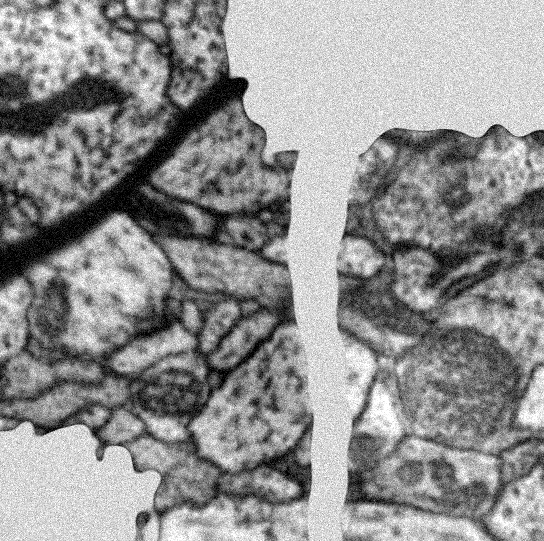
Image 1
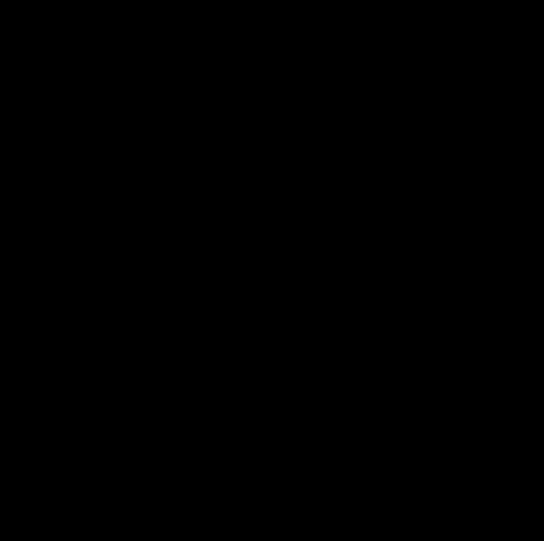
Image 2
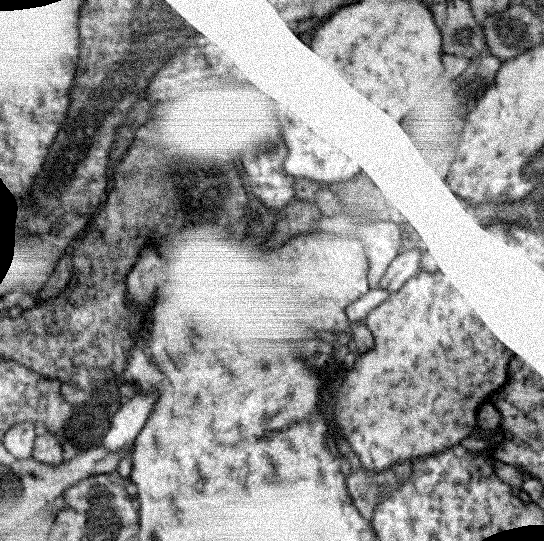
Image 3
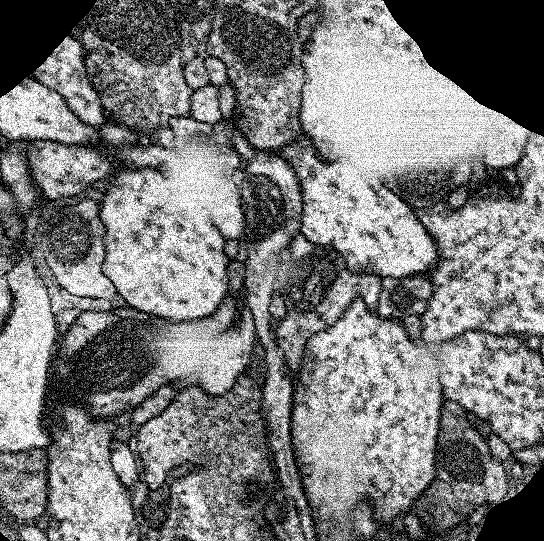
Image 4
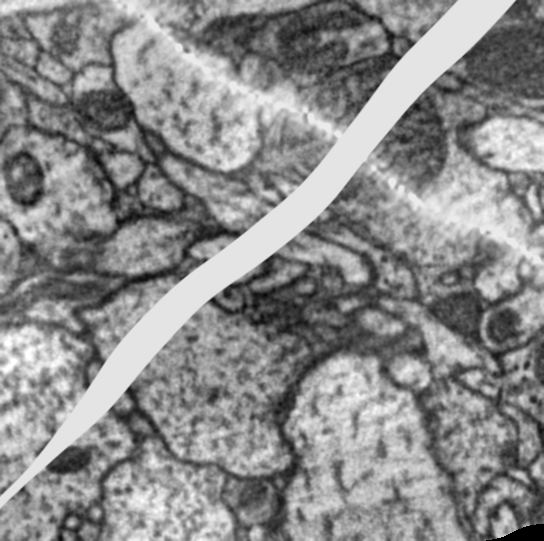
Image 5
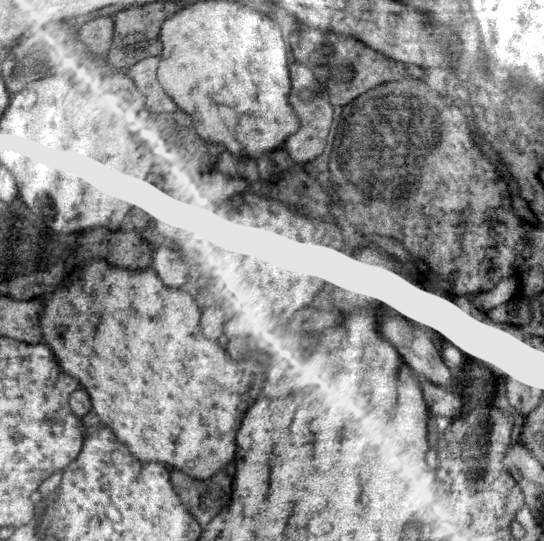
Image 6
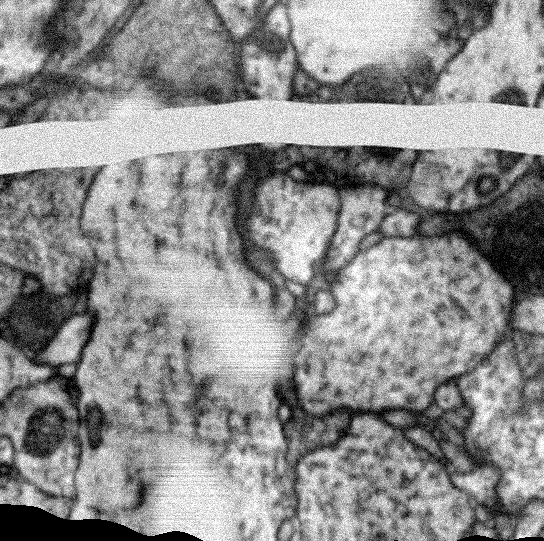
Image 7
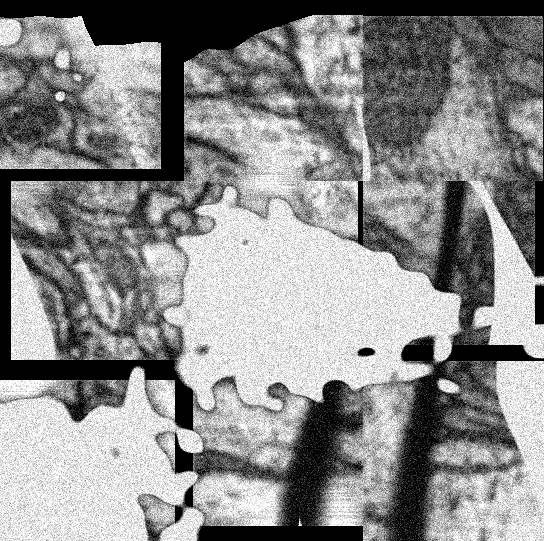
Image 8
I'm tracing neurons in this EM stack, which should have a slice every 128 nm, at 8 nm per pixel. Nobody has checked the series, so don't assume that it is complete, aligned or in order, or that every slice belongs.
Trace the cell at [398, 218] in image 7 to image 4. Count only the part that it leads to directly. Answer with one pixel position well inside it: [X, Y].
[228, 357]

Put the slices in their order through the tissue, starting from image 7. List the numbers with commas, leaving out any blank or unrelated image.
7, 3, 6, 8, 5, 1, 4

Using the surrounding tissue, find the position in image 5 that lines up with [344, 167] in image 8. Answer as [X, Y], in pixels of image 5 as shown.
[437, 11]

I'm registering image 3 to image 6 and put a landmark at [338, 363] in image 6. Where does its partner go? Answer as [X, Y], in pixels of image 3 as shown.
[229, 395]

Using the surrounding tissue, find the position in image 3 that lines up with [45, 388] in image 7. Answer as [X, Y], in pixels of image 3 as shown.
[99, 496]

